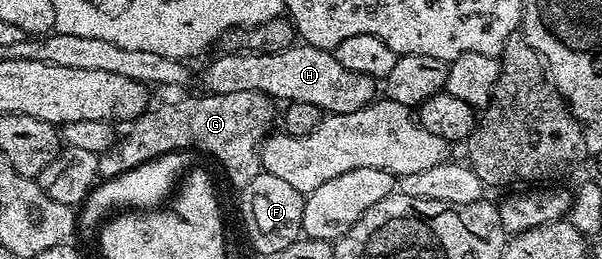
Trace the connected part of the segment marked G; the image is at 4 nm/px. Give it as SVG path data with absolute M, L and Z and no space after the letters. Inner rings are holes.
M235 91L234 93L210 93L205 97L185 97L170 105L150 107L128 126L125 134L97 159L97 176L104 179L123 175L139 163L147 163L159 155L167 155L176 149L189 151L202 149L210 153L225 168L229 181L237 191L244 189L255 175L262 173L261 142L269 136L275 125L274 102L259 91Z

